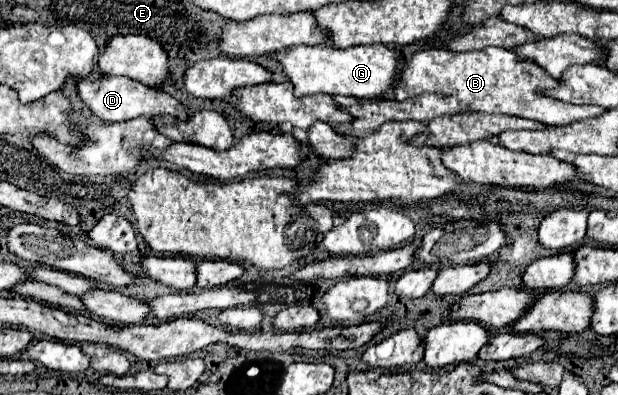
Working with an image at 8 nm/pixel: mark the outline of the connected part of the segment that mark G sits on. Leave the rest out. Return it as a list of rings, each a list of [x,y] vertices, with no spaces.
[[[330,44],[322,46],[292,46],[272,54],[282,64],[282,72],[294,84],[296,96],[318,94],[320,90],[348,90],[348,92],[324,92],[342,94],[354,98],[378,98],[384,90],[390,90],[396,82],[396,52],[388,46],[352,46],[346,50]]]

